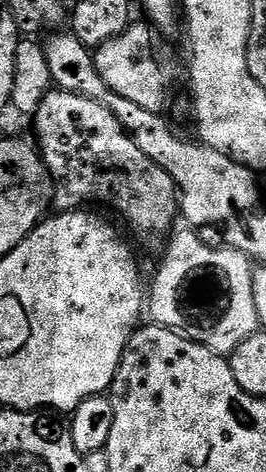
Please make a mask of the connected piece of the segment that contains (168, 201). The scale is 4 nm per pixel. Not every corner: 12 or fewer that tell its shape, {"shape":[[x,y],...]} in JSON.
{"shape":[[55,87],[33,121],[56,210],[176,228],[169,171],[109,107]]}

